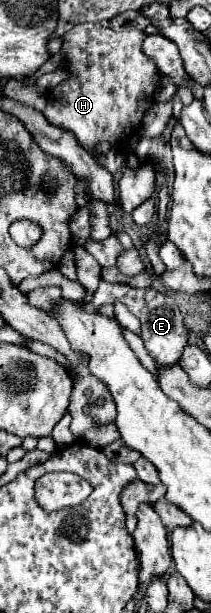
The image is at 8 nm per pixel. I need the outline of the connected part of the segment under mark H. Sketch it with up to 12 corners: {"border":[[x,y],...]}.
{"border":[[141,30],[65,32],[45,118],[89,150],[141,126],[161,80]]}

